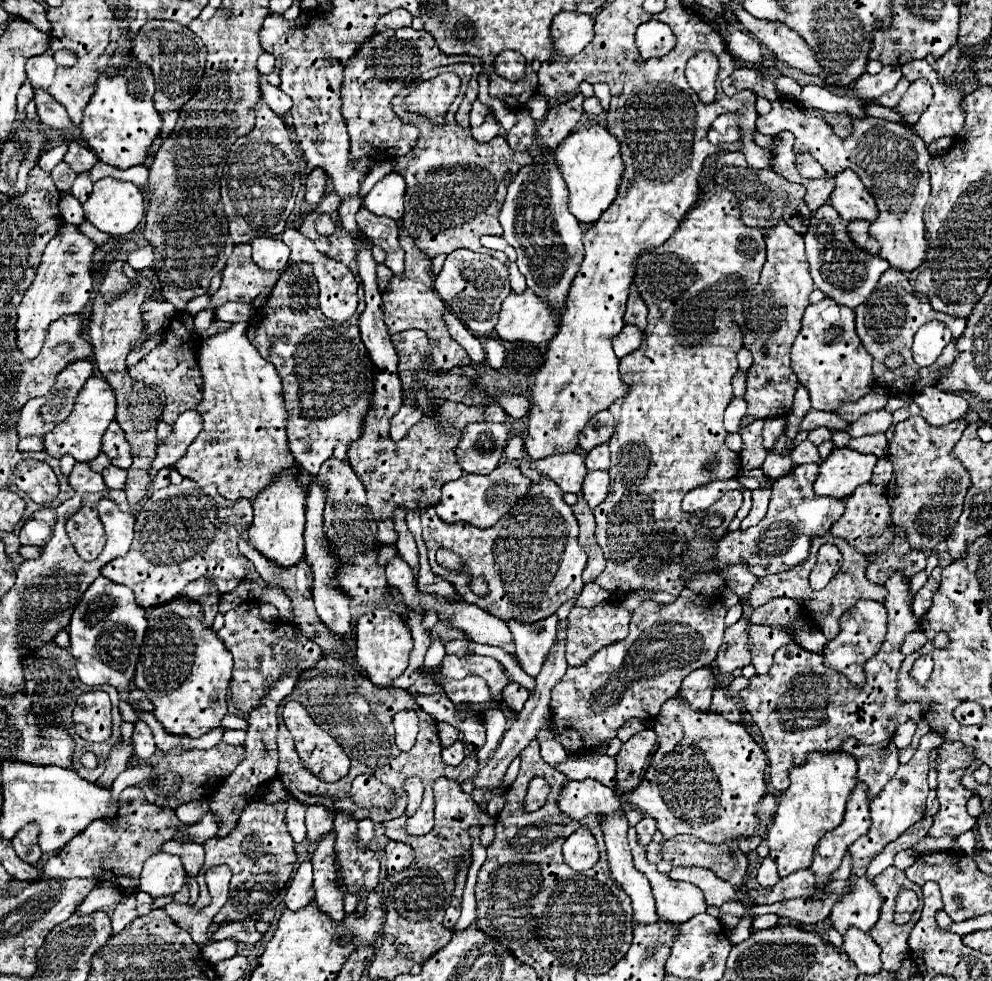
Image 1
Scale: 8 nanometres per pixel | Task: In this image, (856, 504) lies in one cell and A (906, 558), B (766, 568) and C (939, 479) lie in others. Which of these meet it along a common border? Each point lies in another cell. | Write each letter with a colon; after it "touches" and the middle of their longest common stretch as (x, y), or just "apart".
A: touches (886, 547)
B: touches (839, 516)
C: touches (889, 507)

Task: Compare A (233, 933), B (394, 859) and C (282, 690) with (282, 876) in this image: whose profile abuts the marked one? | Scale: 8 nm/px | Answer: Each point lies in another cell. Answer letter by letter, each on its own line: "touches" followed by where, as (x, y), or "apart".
A: touches (237, 921)
B: apart
C: touches (236, 823)

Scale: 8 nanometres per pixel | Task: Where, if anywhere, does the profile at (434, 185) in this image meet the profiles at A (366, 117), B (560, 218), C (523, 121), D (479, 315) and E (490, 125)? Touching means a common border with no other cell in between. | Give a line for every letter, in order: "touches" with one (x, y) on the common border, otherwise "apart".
A: touches (414, 143)
B: touches (500, 209)
C: touches (505, 138)
D: touches (461, 247)
E: touches (484, 141)

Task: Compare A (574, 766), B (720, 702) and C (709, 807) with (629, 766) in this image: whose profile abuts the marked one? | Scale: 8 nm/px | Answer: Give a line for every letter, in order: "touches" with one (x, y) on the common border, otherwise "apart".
A: touches (616, 772)
B: apart
C: touches (633, 788)

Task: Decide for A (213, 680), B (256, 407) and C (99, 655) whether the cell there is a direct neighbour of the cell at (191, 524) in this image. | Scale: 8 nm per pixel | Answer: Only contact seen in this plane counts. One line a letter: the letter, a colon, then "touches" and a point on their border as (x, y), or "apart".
A: touches (163, 603)
B: touches (217, 490)
C: touches (127, 587)

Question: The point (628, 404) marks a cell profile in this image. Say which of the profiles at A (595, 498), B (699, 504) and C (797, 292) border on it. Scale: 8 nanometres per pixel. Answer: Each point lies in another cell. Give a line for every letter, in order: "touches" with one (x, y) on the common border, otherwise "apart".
A: touches (606, 493)
B: touches (696, 487)
C: touches (747, 288)

